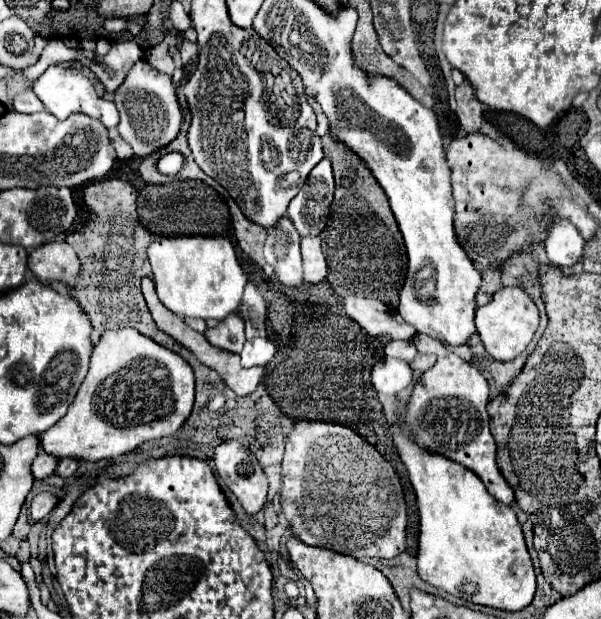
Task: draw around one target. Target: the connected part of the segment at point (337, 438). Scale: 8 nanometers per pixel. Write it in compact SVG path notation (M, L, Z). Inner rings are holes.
M296 422L282 460L280 504L294 536L308 544L352 558L394 558L406 550L406 502L400 480L388 460L352 428L332 422Z

